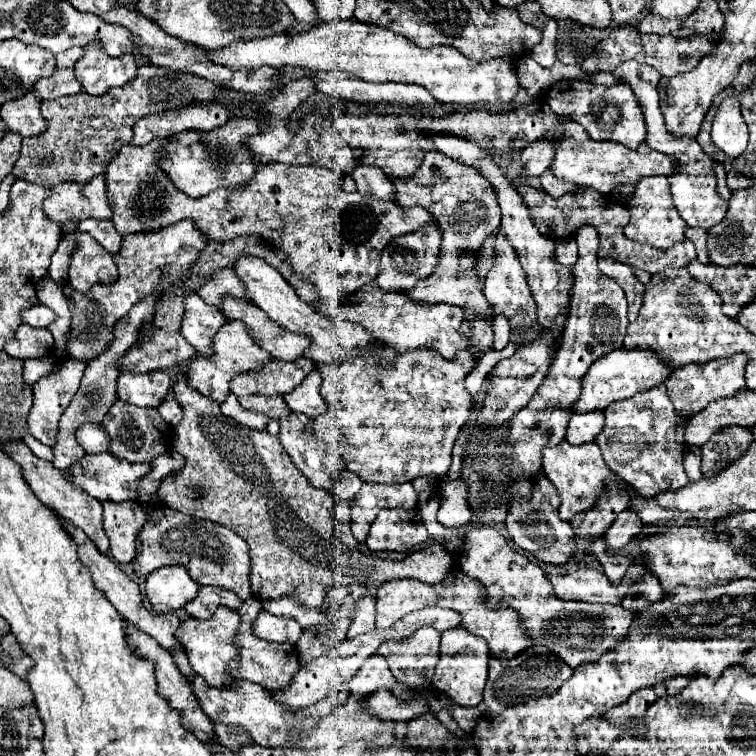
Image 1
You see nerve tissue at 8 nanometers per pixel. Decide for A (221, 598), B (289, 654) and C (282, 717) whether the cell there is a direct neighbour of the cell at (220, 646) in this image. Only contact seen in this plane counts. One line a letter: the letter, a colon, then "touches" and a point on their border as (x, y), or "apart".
A: touches (214, 613)
B: touches (234, 648)
C: touches (210, 684)

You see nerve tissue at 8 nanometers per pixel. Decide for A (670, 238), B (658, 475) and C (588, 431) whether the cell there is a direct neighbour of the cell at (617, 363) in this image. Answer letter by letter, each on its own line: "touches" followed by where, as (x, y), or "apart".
A: apart
B: touches (632, 396)
C: touches (589, 411)

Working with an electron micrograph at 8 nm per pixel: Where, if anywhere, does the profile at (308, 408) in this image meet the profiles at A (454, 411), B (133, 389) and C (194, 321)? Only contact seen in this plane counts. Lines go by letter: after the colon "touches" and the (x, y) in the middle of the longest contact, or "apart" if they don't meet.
A: touches (321, 395)
B: apart
C: apart

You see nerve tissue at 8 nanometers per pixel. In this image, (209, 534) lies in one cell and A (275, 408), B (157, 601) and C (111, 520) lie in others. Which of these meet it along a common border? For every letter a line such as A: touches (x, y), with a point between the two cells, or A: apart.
A: apart
B: touches (177, 564)
C: touches (140, 528)

